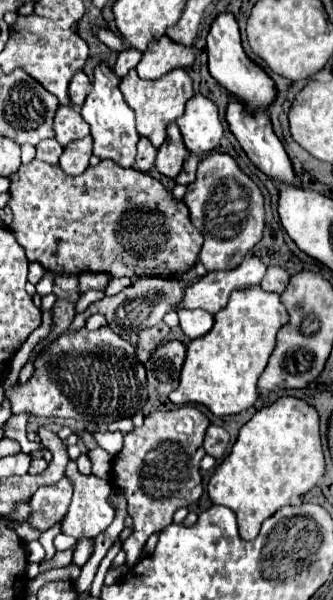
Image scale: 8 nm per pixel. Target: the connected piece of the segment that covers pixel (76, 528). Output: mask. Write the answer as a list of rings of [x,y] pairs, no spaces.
[[[74,461],[68,463],[66,477],[72,481],[74,497],[72,497],[72,503],[70,503],[70,509],[68,509],[66,517],[62,521],[62,533],[70,535],[74,539],[96,539],[114,519],[114,507],[108,503],[108,497],[112,493],[112,487],[108,485],[110,481],[100,479],[96,475],[80,473]]]

